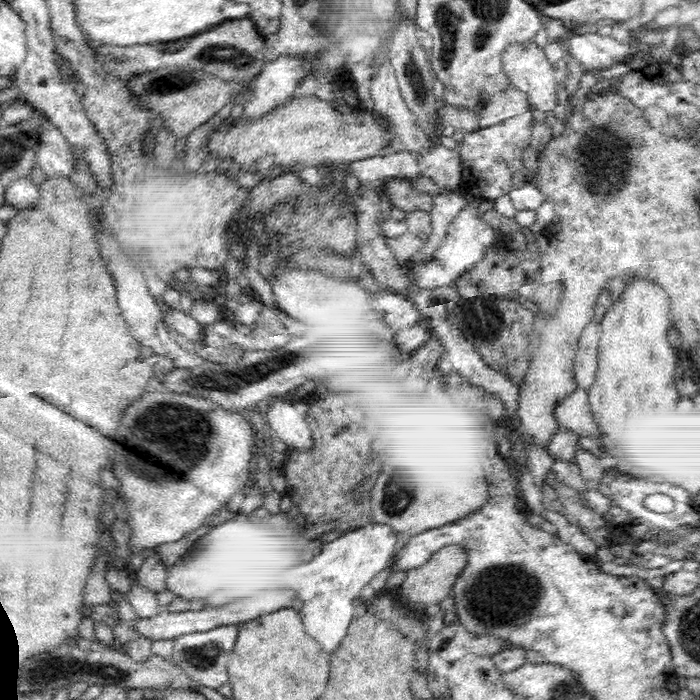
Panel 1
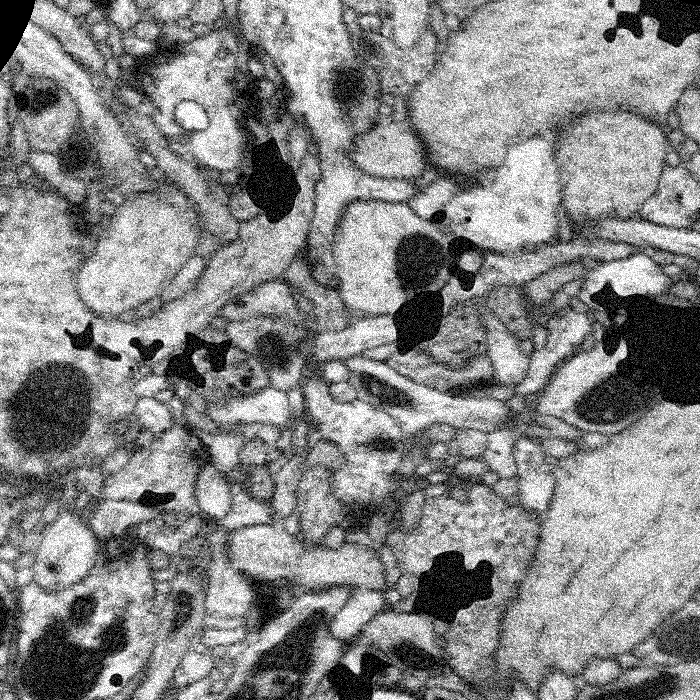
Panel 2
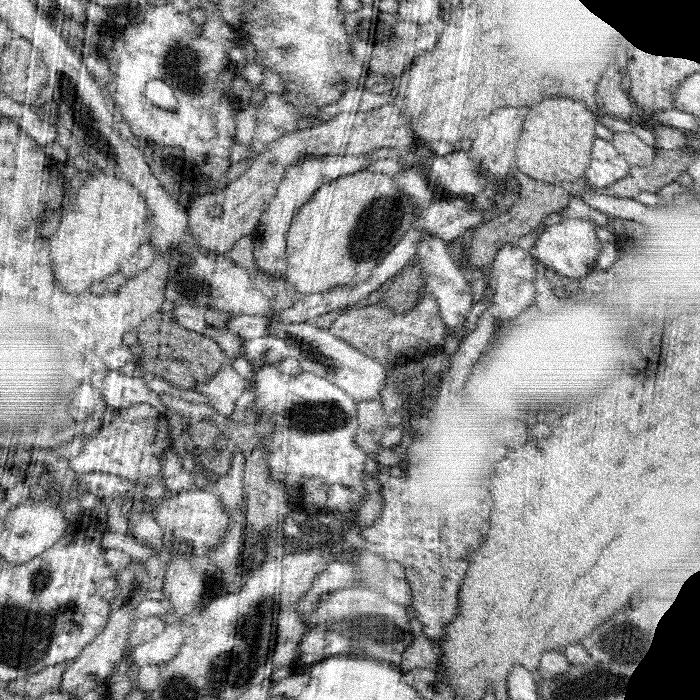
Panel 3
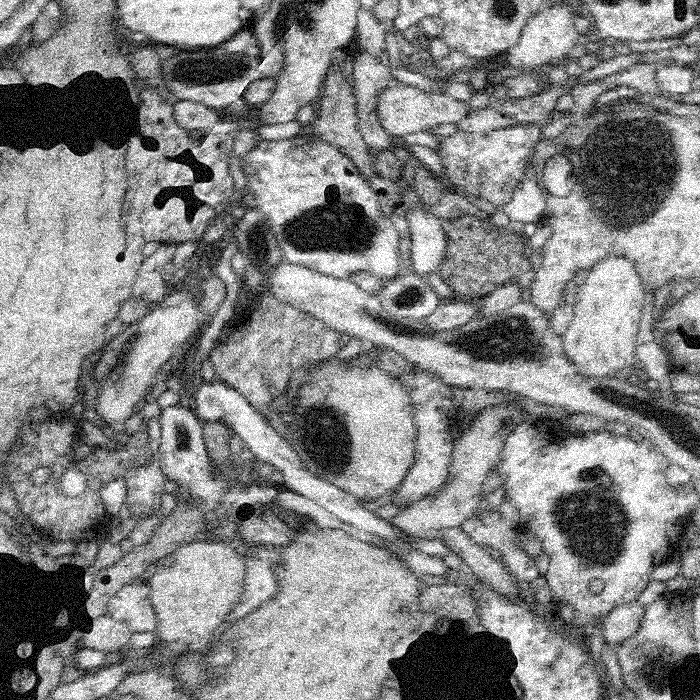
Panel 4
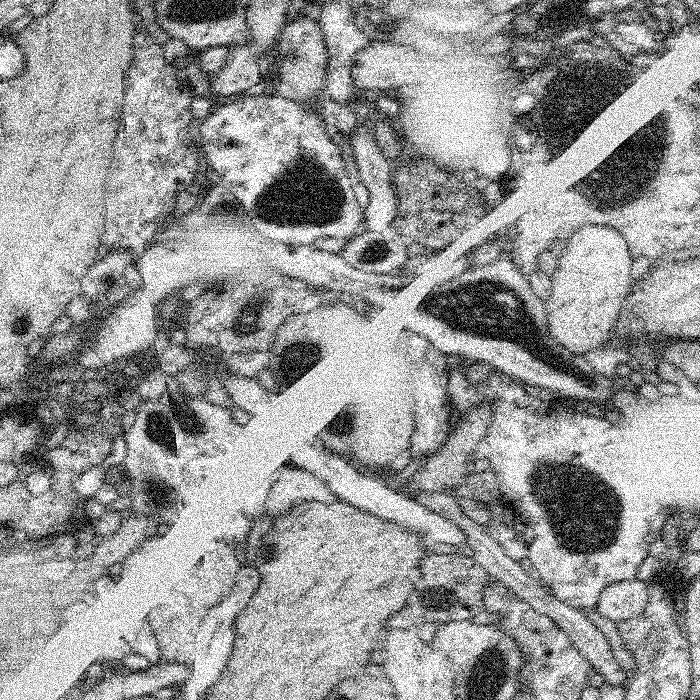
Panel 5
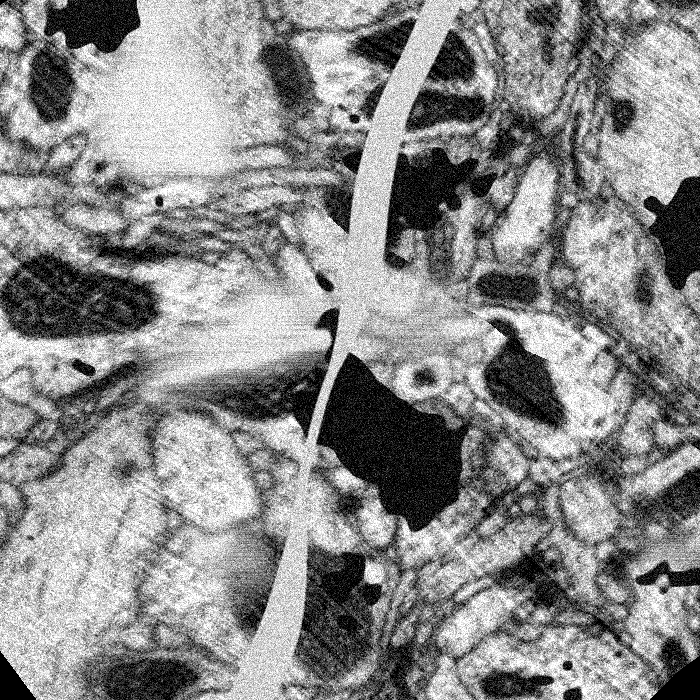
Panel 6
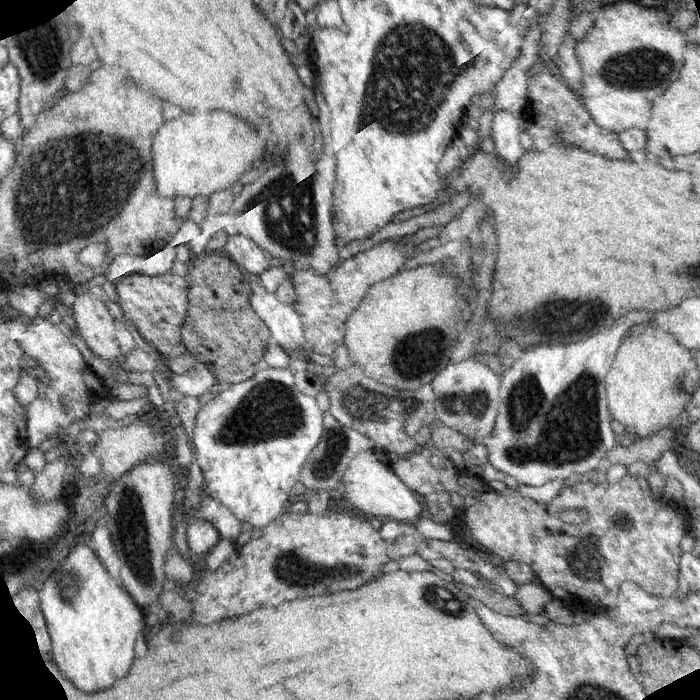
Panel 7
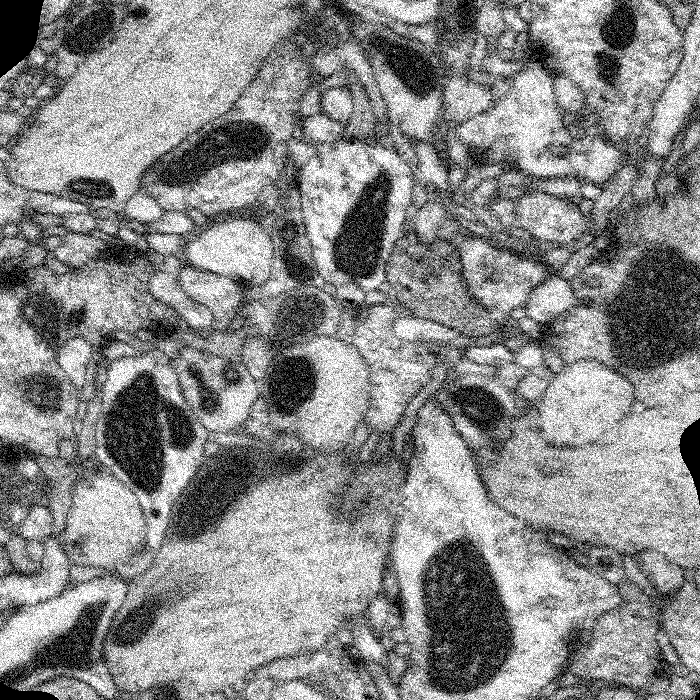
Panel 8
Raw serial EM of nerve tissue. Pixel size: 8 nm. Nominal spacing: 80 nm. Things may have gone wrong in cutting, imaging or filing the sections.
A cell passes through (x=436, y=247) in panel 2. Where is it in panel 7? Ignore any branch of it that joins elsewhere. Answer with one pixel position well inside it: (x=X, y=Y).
(x=402, y=335)

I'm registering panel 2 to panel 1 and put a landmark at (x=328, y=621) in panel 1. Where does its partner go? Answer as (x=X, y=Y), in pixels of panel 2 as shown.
(x=530, y=171)

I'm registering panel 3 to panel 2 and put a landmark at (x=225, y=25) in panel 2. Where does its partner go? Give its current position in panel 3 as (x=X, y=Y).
(x=201, y=7)

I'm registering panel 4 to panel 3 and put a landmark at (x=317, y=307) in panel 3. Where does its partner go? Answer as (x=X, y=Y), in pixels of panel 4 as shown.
(x=356, y=361)

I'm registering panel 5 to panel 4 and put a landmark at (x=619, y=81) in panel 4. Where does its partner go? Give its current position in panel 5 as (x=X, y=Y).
(x=580, y=32)

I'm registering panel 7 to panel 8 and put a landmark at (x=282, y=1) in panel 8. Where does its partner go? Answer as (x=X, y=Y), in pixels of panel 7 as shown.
(x=179, y=656)

